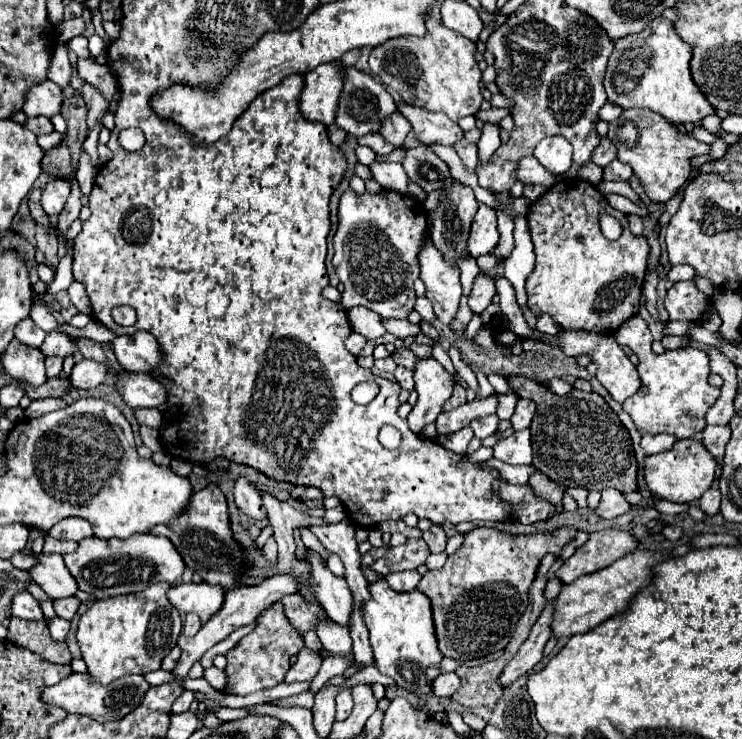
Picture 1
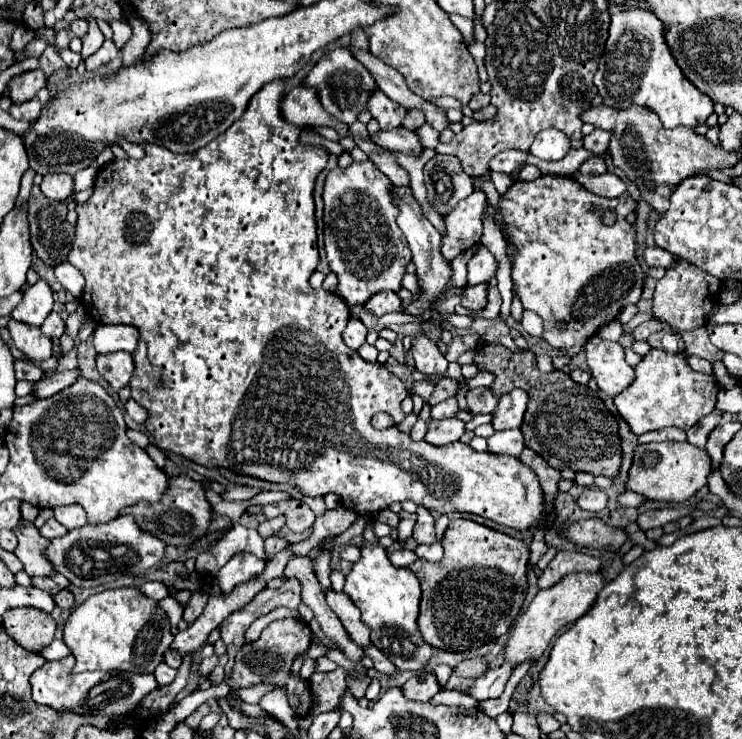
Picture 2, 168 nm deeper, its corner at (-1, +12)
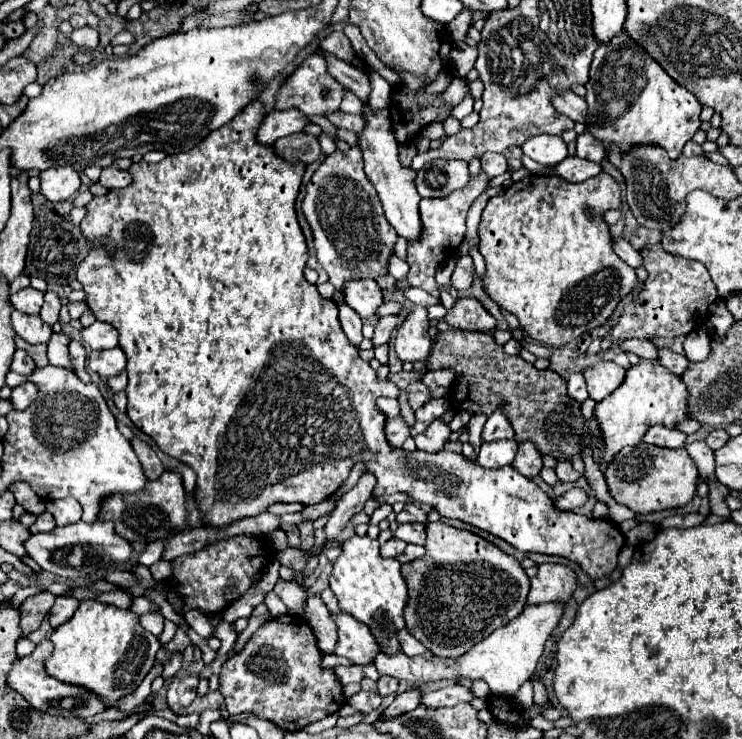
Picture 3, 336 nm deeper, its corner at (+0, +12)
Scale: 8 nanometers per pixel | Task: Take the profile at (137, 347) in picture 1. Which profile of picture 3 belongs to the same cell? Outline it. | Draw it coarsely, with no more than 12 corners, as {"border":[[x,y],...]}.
{"border":[[95,320],[81,330],[83,342],[93,350],[117,346],[117,332]]}

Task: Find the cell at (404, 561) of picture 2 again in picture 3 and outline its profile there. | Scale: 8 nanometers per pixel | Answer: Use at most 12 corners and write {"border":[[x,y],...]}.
{"border":[[391,538],[381,544],[385,558],[395,558],[405,550],[405,542]]}

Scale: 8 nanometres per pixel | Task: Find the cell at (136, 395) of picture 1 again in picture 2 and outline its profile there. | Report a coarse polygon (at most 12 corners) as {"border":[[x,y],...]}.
{"border":[[112,352],[96,358],[100,374],[118,392],[130,384],[132,354]]}

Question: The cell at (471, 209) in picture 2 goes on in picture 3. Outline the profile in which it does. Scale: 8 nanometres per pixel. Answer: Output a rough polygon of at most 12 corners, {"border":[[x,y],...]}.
{"border":[[485,172],[445,198],[419,202],[423,230],[409,242],[409,274],[439,298],[435,270],[463,244],[467,210],[489,186]]}

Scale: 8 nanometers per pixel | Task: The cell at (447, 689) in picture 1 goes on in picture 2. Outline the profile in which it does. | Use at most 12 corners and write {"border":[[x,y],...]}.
{"border":[[416,674],[404,684],[410,700],[428,702],[440,690],[436,674]]}

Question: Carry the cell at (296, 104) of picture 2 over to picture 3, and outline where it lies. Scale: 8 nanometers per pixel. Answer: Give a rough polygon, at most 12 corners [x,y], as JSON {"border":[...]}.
{"border":[[273,110],[263,118],[255,138],[271,146],[301,132],[307,118],[299,110]]}

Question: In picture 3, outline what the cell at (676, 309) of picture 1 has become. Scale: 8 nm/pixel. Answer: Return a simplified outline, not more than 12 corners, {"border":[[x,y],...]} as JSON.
{"border":[[643,246],[649,276],[611,338],[675,338],[707,320],[707,268]]}

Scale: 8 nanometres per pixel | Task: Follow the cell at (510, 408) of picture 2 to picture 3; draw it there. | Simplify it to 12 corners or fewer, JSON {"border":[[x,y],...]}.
{"border":[[503,410],[489,416],[485,442],[513,440],[513,428]]}

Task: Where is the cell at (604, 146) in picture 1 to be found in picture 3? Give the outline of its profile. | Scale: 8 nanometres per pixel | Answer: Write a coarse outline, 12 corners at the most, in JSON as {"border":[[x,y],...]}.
{"border":[[589,132],[577,136],[579,158],[599,164],[605,148]]}

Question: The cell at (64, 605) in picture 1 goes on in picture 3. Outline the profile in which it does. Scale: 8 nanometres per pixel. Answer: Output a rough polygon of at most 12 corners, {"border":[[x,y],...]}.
{"border":[[73,596],[55,598],[49,612],[51,628],[65,624],[77,610]]}

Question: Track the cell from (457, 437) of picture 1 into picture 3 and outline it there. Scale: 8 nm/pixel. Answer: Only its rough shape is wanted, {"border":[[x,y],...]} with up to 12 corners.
{"border":[[441,420],[431,422],[423,434],[417,434],[415,444],[419,450],[443,450],[449,426]]}

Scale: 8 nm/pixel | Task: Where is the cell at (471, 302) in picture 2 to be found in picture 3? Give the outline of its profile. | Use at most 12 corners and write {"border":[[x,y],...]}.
{"border":[[475,298],[455,300],[451,328],[491,332],[497,320]]}

